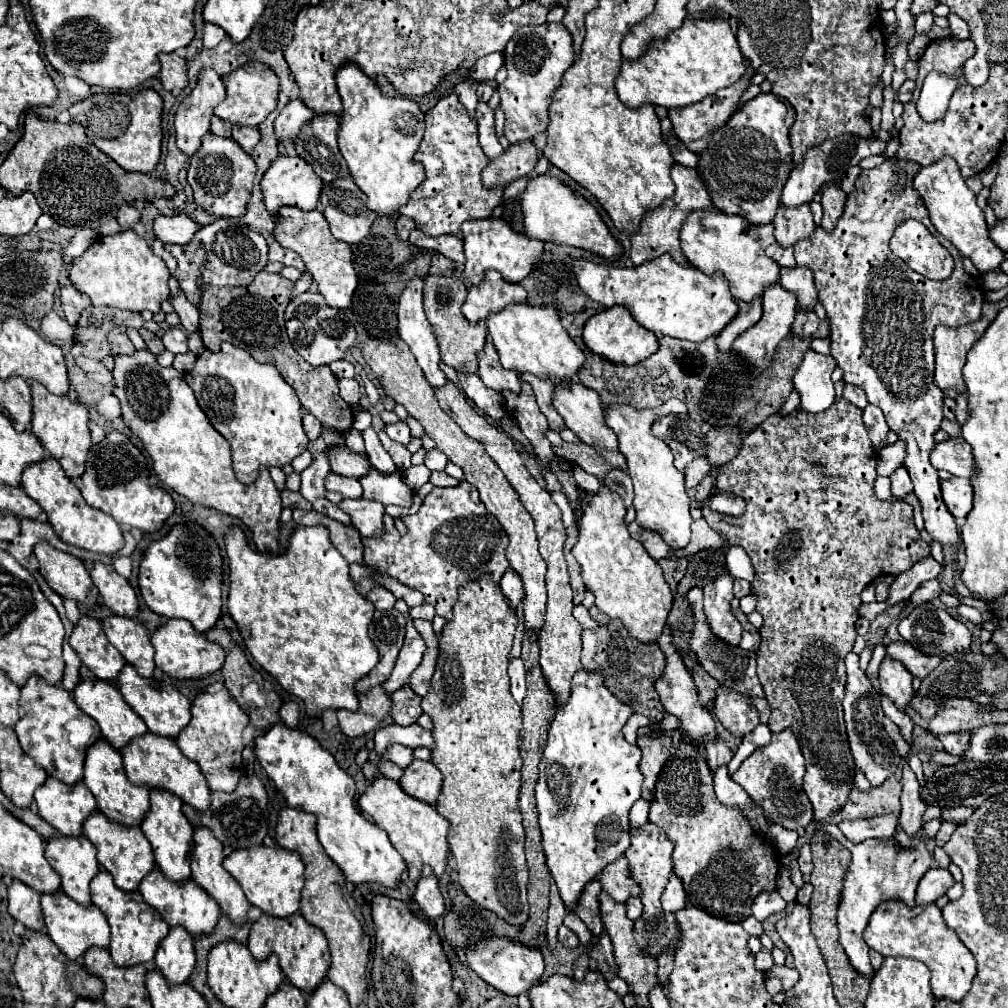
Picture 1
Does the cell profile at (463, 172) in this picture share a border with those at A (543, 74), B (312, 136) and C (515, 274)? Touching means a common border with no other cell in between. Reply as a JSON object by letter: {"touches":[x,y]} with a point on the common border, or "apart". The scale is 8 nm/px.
{"A":"apart","B":"apart","C":{"touches":[470,220]}}

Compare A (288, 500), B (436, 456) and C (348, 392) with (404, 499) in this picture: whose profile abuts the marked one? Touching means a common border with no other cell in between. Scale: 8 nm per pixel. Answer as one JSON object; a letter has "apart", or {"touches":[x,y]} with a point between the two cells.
{"A":"apart","B":"apart","C":"apart"}

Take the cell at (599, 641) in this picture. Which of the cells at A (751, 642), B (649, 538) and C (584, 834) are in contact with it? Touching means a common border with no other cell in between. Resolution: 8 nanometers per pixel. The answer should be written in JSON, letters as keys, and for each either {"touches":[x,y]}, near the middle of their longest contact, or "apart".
{"A":"apart","B":"apart","C":{"touches":[609,689]}}

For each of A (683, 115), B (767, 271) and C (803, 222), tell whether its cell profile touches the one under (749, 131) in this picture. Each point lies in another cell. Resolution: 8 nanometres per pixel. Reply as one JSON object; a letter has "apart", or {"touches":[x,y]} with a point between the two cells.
{"A":{"touches":[714,129]},"B":{"touches":[740,216]},"C":{"touches":[776,212]}}

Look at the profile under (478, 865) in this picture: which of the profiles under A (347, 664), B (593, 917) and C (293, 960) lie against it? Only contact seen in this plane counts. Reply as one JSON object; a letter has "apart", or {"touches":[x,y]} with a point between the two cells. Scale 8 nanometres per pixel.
{"A":"apart","B":"apart","C":"apart"}

